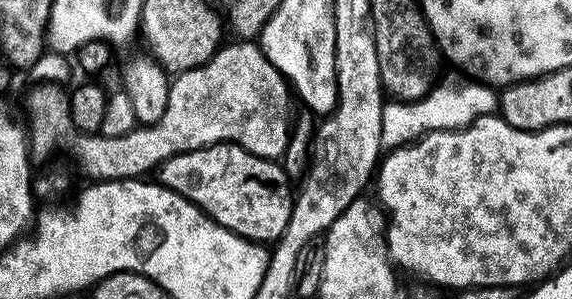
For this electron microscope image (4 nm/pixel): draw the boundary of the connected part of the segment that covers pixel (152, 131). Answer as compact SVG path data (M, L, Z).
M241 39L236 42L238 45L226 44L224 47L217 50L213 57L207 63L203 63L199 67L189 69L185 73L178 73L172 78L169 87L169 98L167 99L167 111L163 111L163 119L159 119L153 125L137 125L131 131L127 131L127 135L103 135L102 133L81 133L73 125L73 120L68 111L61 113L61 118L58 119L57 125L55 123L45 125L45 141L53 141L49 147L51 152L56 154L61 151L66 145L67 148L73 152L73 157L77 160L77 165L83 172L89 176L90 182L96 183L99 181L131 181L134 179L141 179L146 176L145 172L156 170L165 162L168 157L174 157L180 153L186 153L192 149L198 149L204 145L214 145L220 141L232 141L234 145L242 145L247 151L251 151L257 157L267 157L270 159L281 159L285 156L285 148L289 145L291 136L291 121L289 125L289 95L291 97L291 86L286 81L276 67L267 59L267 55L261 49L260 44L254 43L249 39Z

